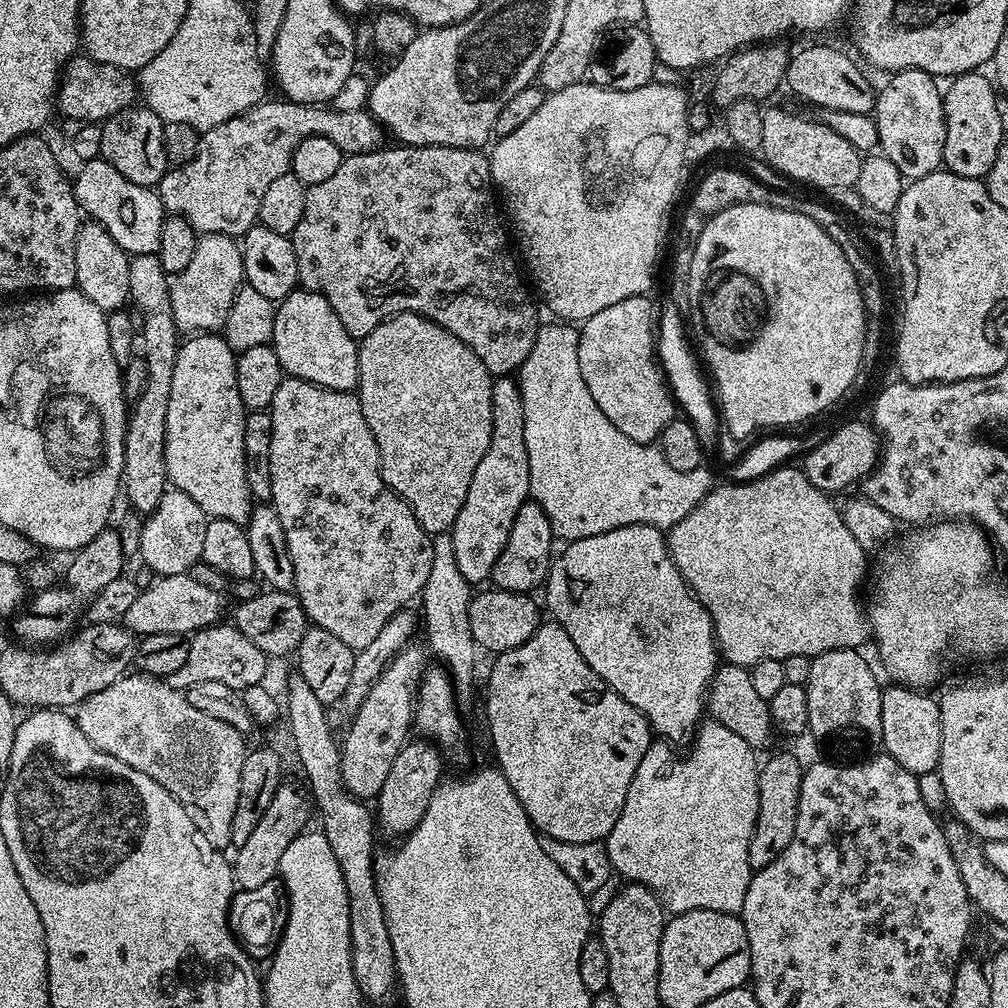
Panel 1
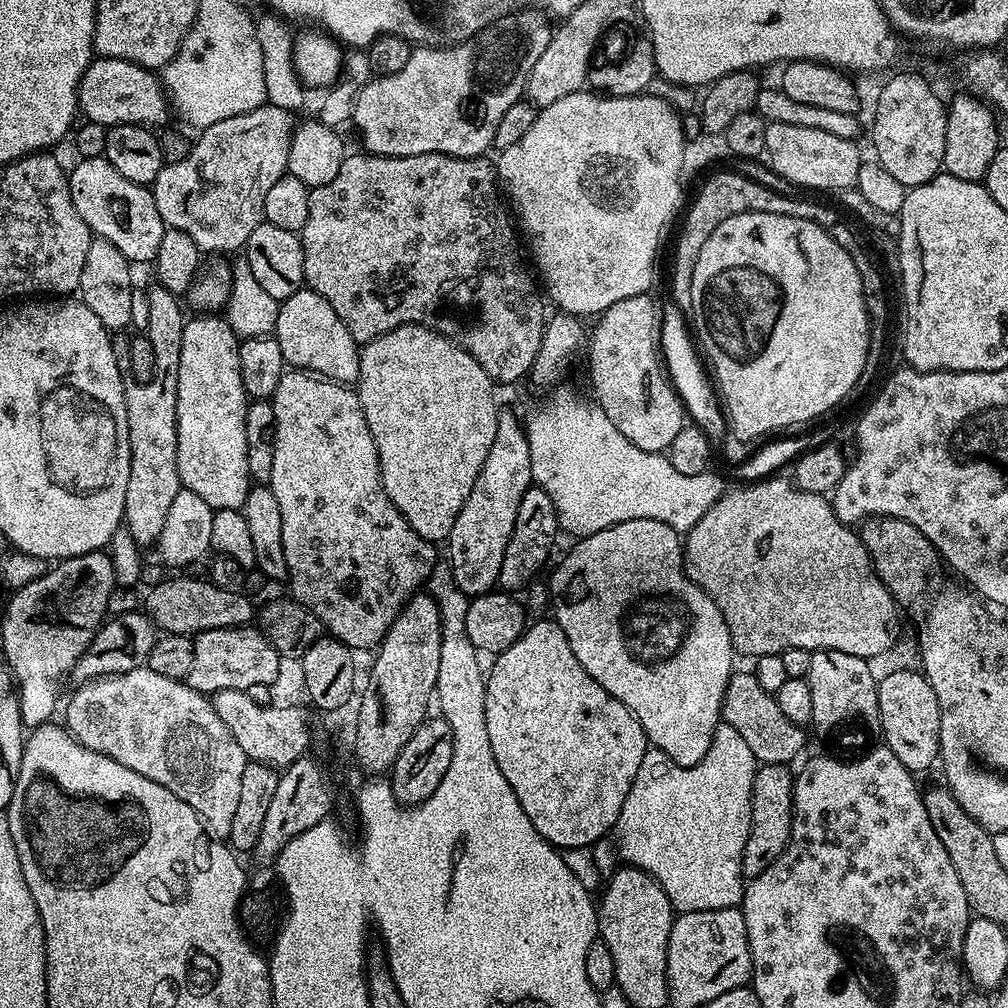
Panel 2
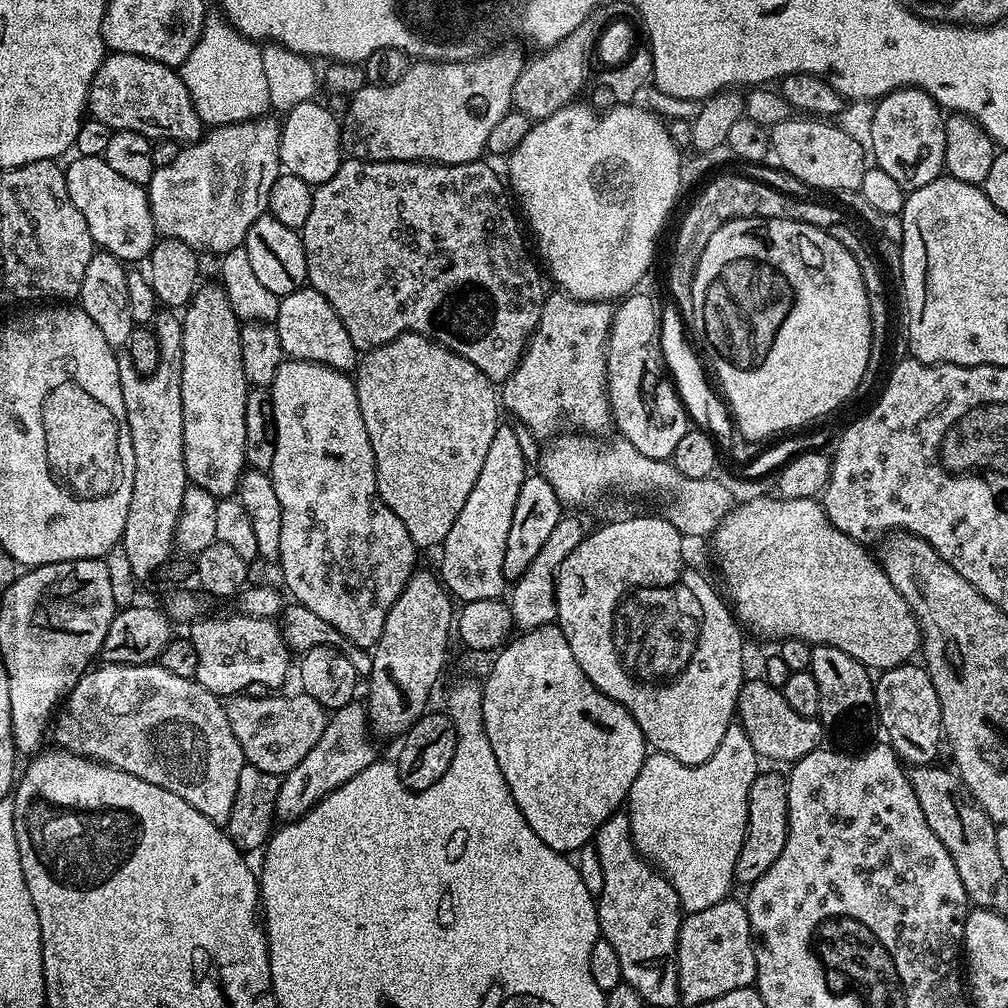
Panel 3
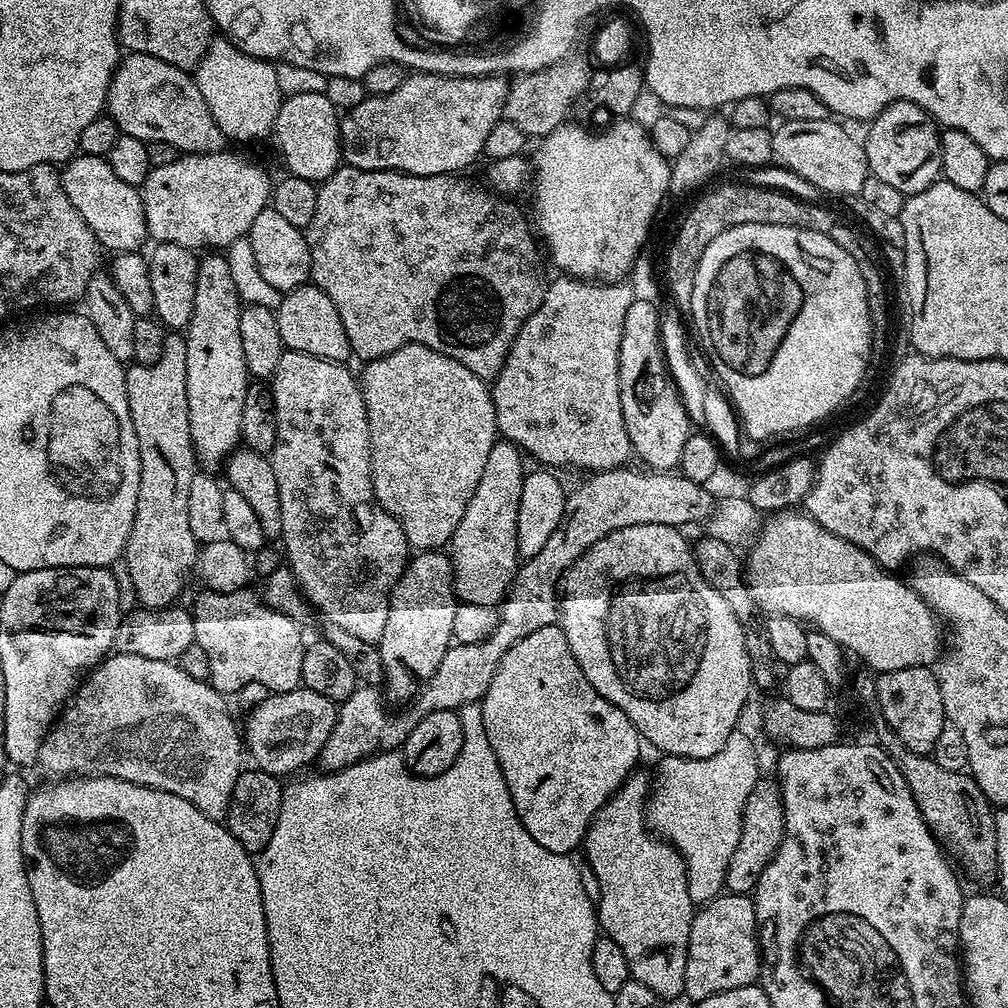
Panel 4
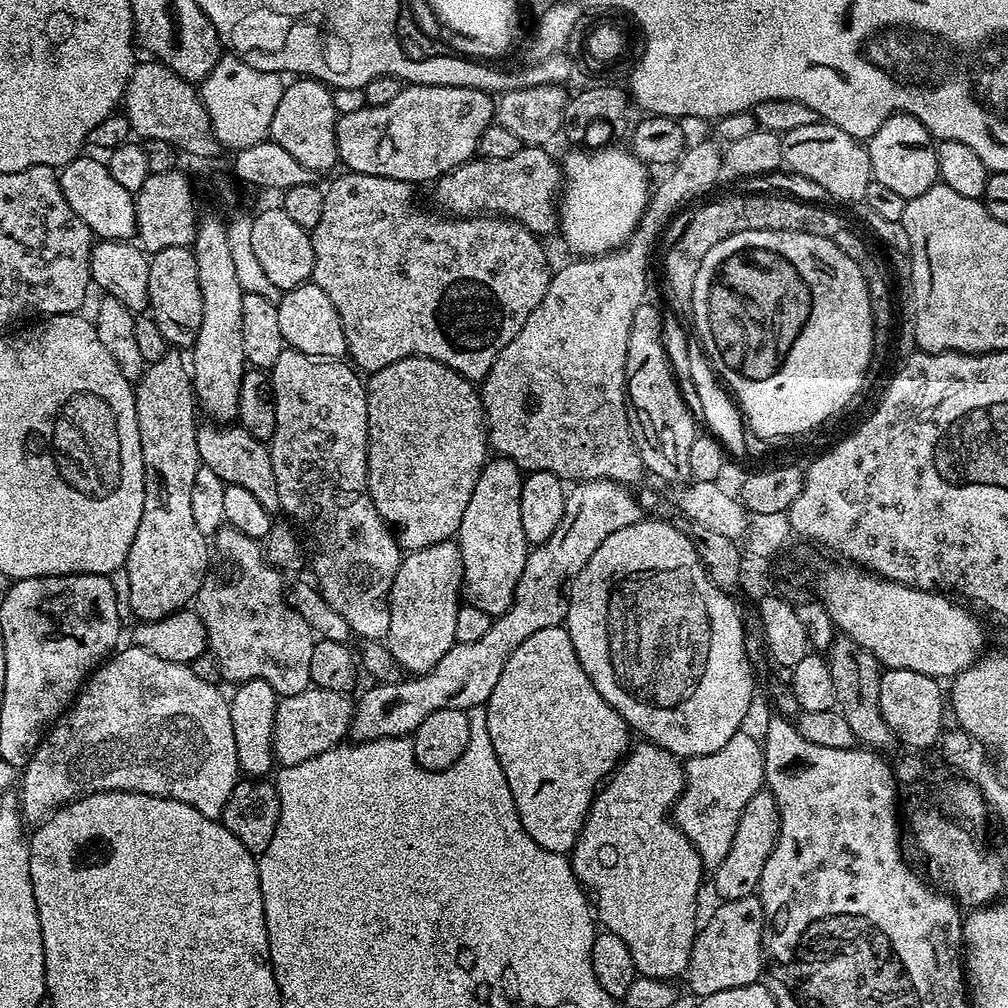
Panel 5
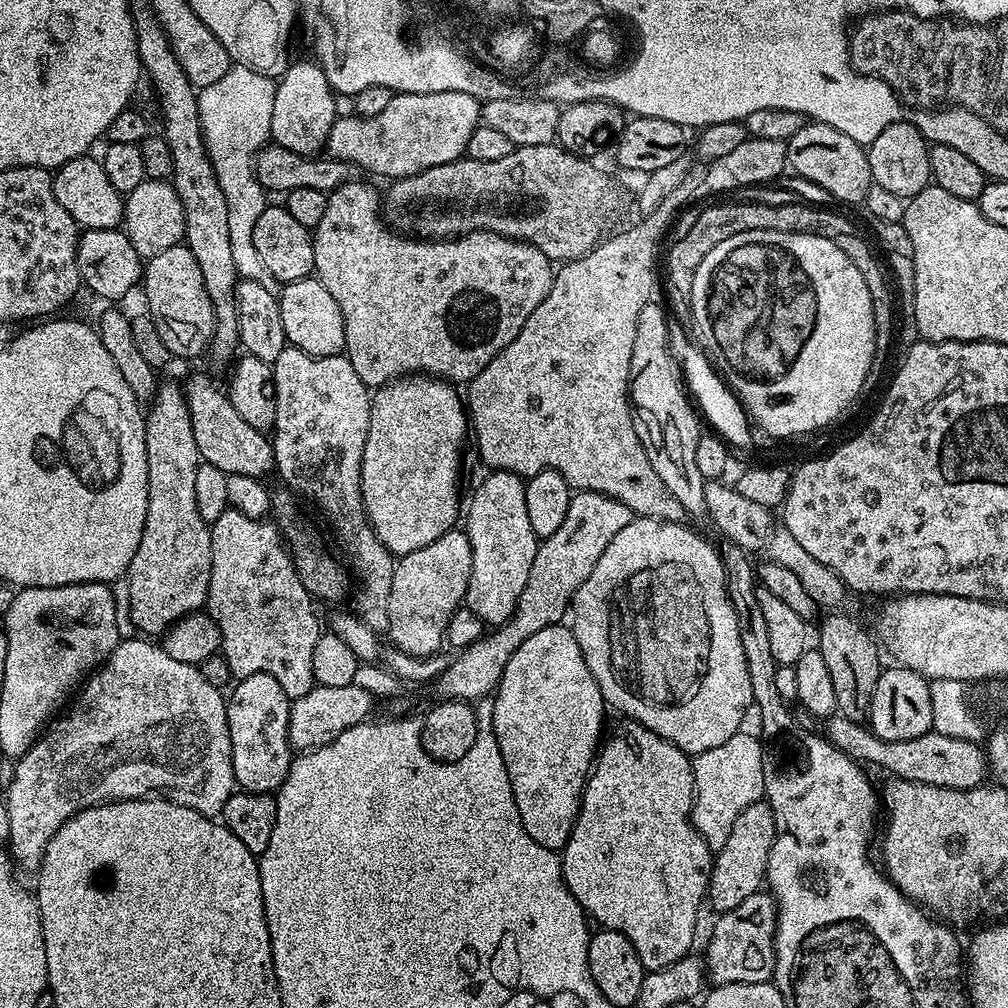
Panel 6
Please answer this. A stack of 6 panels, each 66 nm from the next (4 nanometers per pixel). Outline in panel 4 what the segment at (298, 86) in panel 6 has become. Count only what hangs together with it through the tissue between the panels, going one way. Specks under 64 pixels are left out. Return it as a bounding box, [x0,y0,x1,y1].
[274,93,342,182]

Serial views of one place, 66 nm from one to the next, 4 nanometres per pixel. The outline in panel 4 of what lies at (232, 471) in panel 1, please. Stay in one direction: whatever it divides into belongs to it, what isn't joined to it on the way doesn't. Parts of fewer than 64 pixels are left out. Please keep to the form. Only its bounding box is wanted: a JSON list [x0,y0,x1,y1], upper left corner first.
[184,250,250,470]

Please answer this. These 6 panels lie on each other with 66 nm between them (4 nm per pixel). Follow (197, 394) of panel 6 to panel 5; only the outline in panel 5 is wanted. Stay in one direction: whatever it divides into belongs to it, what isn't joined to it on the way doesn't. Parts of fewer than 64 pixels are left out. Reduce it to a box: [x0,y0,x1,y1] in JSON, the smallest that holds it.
[196,422,279,513]

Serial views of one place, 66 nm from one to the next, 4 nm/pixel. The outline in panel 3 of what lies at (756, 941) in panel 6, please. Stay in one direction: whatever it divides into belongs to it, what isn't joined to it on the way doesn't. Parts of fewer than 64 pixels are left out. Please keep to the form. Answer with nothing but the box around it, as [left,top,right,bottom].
[676,898,756,1006]

